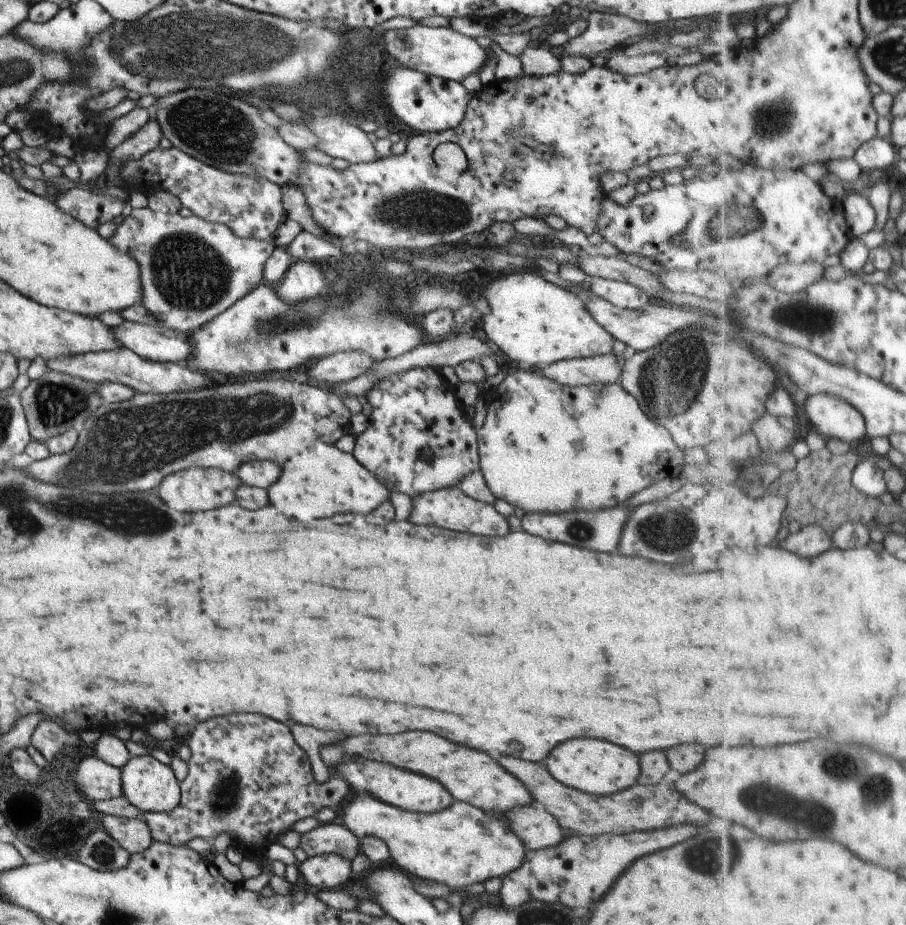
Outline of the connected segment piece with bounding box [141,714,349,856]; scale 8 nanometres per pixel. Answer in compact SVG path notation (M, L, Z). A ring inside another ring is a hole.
M231 714L201 722L189 734L187 746L191 750L191 756L186 763L187 775L180 782L179 804L166 813L141 814L153 841L181 847L195 836L210 842L217 835L226 832L241 852L244 849L249 852L256 850L264 856L266 846L292 830L295 821L313 817L320 807L337 804L349 794L348 784L333 772L326 783L320 785L315 782L309 759L293 742L289 728L259 714Z

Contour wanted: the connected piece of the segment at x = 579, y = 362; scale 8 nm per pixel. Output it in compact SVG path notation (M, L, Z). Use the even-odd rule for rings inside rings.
M609 351L606 355L561 359L544 366L539 374L545 375L559 384L572 387L599 383L619 385L623 365L624 362L619 362L615 354Z

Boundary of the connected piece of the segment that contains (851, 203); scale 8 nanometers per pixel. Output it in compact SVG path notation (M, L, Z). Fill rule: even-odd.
M849 193L843 199L844 212L853 237L867 234L875 226L875 208L865 193Z

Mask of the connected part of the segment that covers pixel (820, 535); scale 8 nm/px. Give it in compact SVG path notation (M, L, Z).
M807 525L783 542L783 548L803 556L803 558L813 558L823 552L827 552L833 546L833 534L828 534L817 525Z

